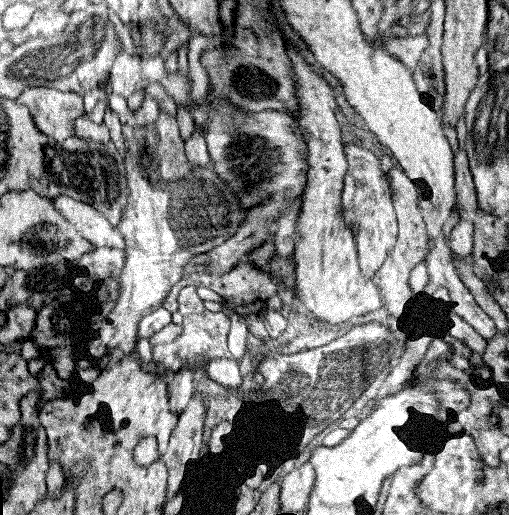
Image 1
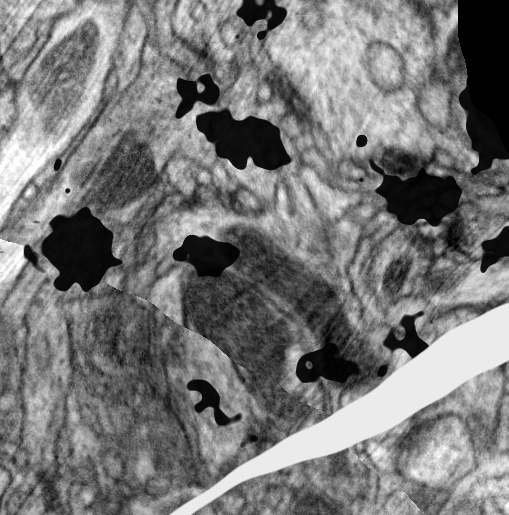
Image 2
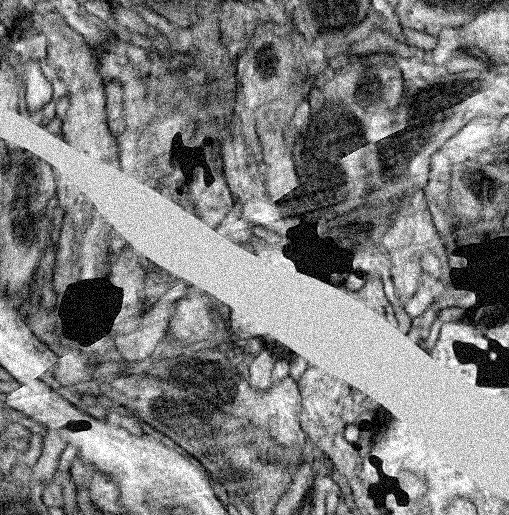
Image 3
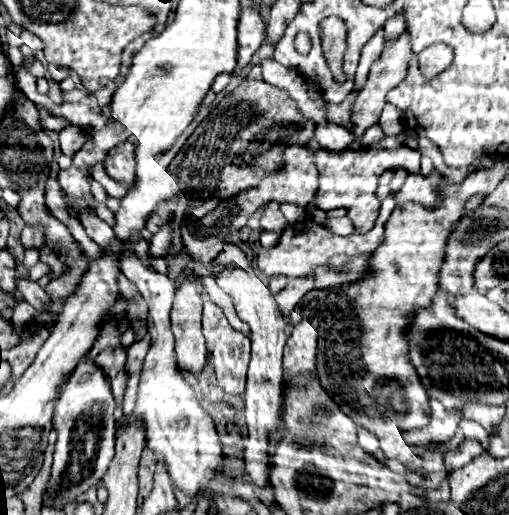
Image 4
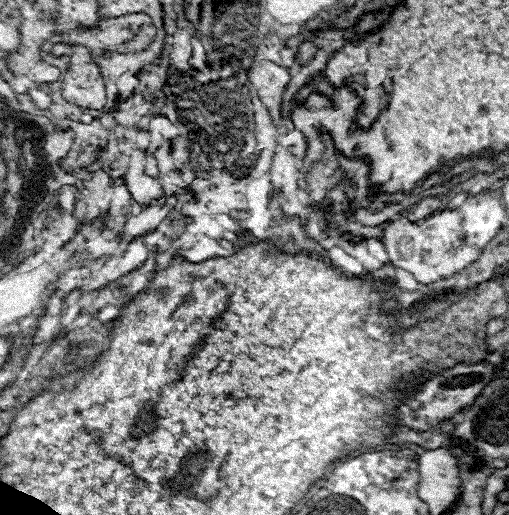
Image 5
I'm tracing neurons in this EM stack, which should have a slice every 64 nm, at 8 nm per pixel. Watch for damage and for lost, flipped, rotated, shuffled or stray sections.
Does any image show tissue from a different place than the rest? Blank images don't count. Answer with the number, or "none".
5

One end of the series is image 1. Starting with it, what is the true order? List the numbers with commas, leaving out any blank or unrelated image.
1, 4, 3, 2

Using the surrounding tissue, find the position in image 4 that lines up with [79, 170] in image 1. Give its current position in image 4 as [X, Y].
[484, 367]

